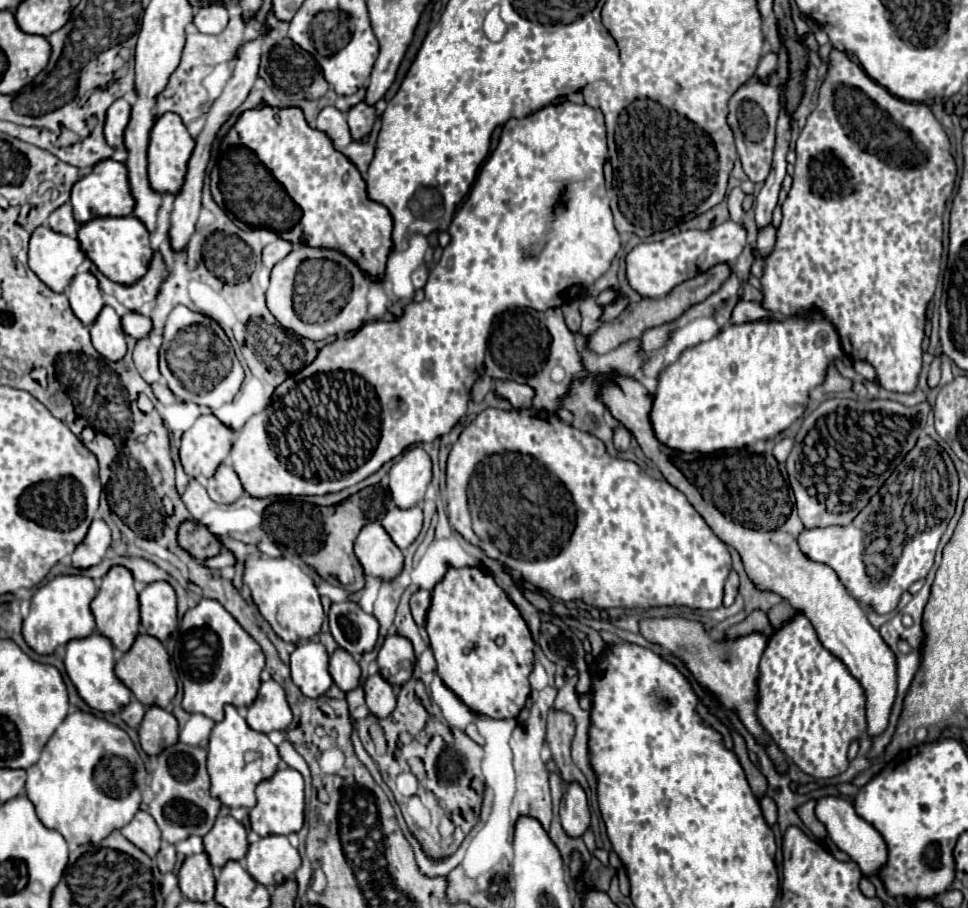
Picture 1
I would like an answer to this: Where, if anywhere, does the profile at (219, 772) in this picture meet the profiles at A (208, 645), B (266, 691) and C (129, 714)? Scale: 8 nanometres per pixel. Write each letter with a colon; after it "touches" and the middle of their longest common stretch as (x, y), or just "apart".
A: touches (223, 711)
B: touches (252, 728)
C: apart

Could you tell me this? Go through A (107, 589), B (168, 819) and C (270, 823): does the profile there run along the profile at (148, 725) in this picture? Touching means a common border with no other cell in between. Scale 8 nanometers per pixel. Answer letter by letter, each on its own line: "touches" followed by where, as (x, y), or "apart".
A: apart
B: touches (165, 748)
C: apart

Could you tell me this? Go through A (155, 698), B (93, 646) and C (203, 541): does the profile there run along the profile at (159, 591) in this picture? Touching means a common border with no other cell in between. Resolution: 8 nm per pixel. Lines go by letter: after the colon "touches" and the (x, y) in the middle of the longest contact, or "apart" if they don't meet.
A: touches (152, 636)
B: apart
C: apart

